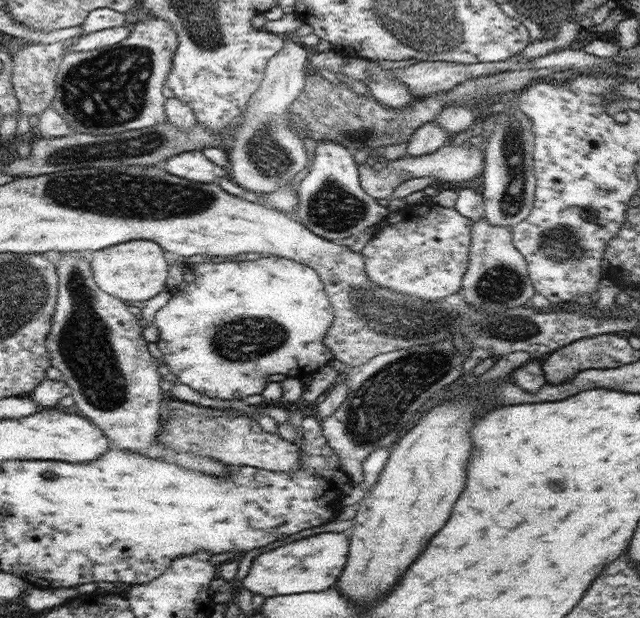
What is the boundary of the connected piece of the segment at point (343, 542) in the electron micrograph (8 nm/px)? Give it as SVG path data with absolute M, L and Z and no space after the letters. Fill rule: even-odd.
M323 532L295 540L284 547L278 547L270 553L262 553L260 559L252 561L250 573L241 580L242 585L252 593L263 595L265 598L274 595L292 595L306 591L324 591L332 587L348 557L349 539L343 532Z

